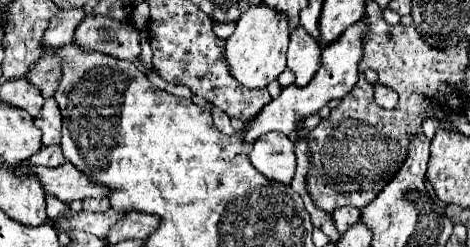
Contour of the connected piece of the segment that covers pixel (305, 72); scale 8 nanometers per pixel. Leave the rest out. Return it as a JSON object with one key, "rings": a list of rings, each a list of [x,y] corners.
{"rings":[[[296,27],[290,33],[288,45],[288,69],[294,71],[296,83],[306,85],[320,67],[320,43],[306,33],[304,27]]]}

